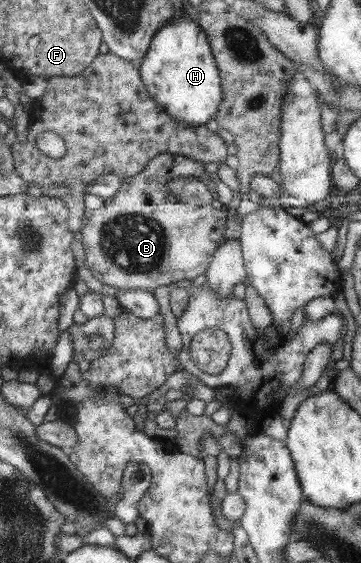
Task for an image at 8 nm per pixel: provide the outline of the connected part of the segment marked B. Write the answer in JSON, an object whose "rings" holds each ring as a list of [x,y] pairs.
{"rings":[[[161,154],[156,158],[152,158],[146,165],[132,177],[124,179],[121,190],[112,198],[102,198],[102,206],[97,210],[93,210],[89,213],[89,224],[82,228],[81,235],[86,250],[84,265],[91,271],[93,276],[97,278],[102,284],[112,286],[118,291],[120,289],[142,289],[142,291],[153,292],[153,290],[160,286],[168,286],[174,282],[180,282],[182,280],[194,280],[197,275],[205,273],[206,268],[213,259],[216,249],[222,242],[229,240],[226,238],[226,219],[230,219],[230,207],[226,203],[222,203],[222,199],[212,201],[206,206],[194,206],[194,203],[184,203],[177,199],[176,193],[170,192],[166,187],[166,181],[173,177],[188,176],[196,177],[199,181],[206,181],[204,177],[203,164],[193,159],[180,156],[177,154]]]}

